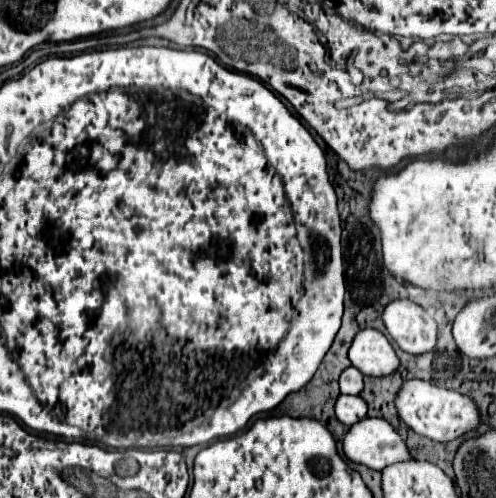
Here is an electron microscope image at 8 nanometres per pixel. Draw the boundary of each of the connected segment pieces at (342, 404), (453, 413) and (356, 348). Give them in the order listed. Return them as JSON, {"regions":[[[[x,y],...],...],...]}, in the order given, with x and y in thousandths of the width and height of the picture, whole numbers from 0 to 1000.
{"regions":[[[[685,795],[685,803],[677,807],[677,835],[690,851],[710,855],[722,843],[738,839],[742,815],[734,811],[734,803],[726,795]]],[[[823,763],[798,799],[798,819],[815,851],[823,851],[839,871],[859,876],[875,888],[911,888],[919,880],[940,880],[940,871],[960,867],[968,855],[968,823],[948,795],[899,783],[871,767]]],[[[750,659],[718,671],[710,699],[702,707],[710,735],[718,735],[734,755],[786,755],[802,747],[806,719],[798,715],[786,683]]]]}

